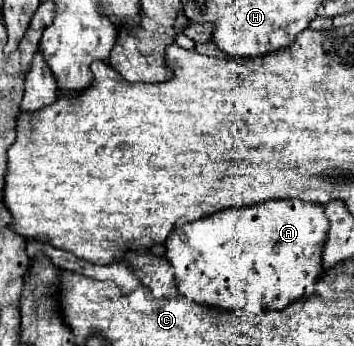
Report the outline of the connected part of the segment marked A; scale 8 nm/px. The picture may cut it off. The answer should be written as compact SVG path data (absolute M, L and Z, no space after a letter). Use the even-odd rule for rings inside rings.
M273 199L249 207L229 207L213 215L191 221L175 229L167 241L167 253L179 293L197 303L207 303L227 309L243 309L245 305L261 305L263 309L283 309L303 297L305 287L323 277L323 249L329 233L329 221L323 205L313 205L297 199Z

